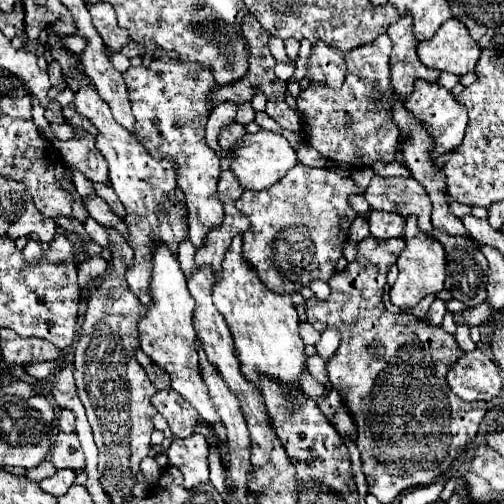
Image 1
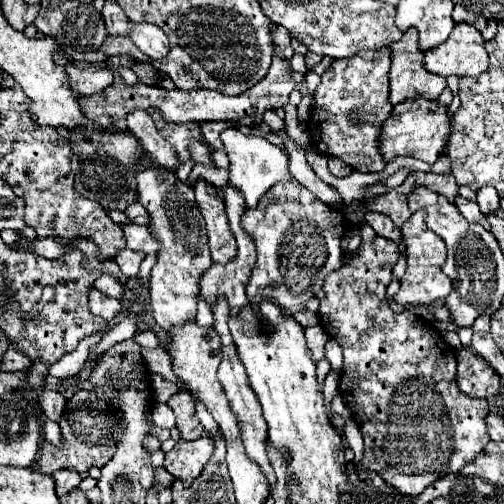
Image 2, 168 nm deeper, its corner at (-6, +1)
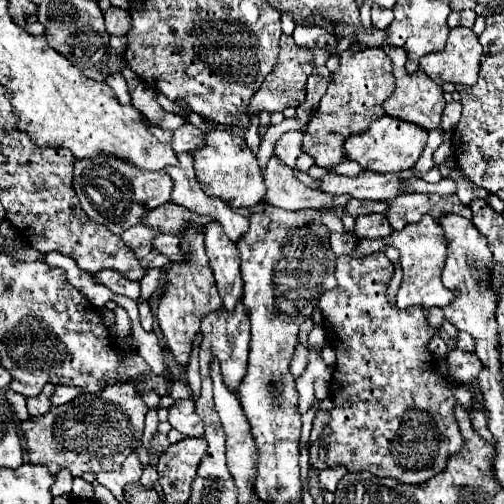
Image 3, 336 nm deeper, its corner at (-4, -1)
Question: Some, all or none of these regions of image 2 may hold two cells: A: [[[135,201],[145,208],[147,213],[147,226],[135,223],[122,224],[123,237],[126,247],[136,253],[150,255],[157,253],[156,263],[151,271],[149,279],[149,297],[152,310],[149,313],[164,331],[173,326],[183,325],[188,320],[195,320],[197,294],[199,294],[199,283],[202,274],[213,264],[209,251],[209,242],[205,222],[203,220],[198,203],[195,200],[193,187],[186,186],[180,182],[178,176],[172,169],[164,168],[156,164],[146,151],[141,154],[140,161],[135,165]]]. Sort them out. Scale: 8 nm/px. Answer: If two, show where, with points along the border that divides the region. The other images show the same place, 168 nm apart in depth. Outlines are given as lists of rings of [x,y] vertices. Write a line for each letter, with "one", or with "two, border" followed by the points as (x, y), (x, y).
A: two, border (147, 226), (146, 229), (150, 236), (158, 243), (157, 253)

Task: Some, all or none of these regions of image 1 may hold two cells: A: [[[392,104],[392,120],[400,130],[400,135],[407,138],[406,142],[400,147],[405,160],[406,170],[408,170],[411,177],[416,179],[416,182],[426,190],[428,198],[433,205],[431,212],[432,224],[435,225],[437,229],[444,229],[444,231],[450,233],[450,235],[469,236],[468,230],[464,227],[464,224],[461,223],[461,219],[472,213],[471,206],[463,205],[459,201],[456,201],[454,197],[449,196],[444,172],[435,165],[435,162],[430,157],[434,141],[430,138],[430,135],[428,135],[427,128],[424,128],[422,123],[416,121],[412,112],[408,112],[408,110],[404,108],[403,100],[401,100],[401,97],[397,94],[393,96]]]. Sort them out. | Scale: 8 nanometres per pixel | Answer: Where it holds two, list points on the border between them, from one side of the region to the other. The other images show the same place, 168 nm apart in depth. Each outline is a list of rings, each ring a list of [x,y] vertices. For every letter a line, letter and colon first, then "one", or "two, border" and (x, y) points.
A: two, border (446, 191), (445, 196), (448, 209), (460, 220)

